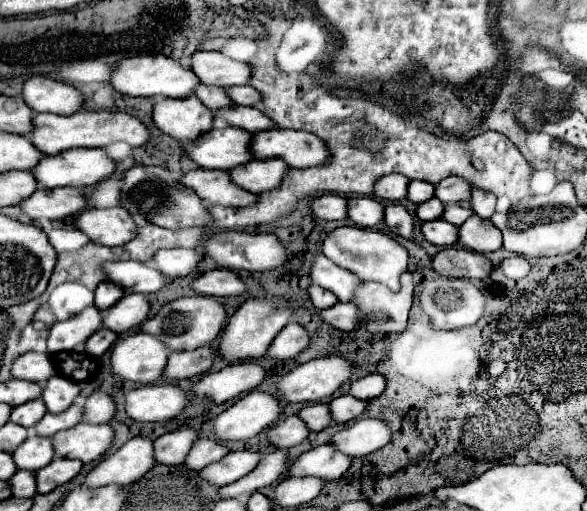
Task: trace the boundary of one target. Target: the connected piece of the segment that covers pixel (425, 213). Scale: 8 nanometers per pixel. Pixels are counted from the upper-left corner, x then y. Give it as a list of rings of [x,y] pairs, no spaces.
[[[432,197],[432,199],[428,199],[426,203],[422,203],[422,205],[418,205],[418,217],[422,219],[422,221],[434,221],[434,219],[440,219],[442,217],[442,213],[444,213],[444,203],[438,199],[438,197]]]

